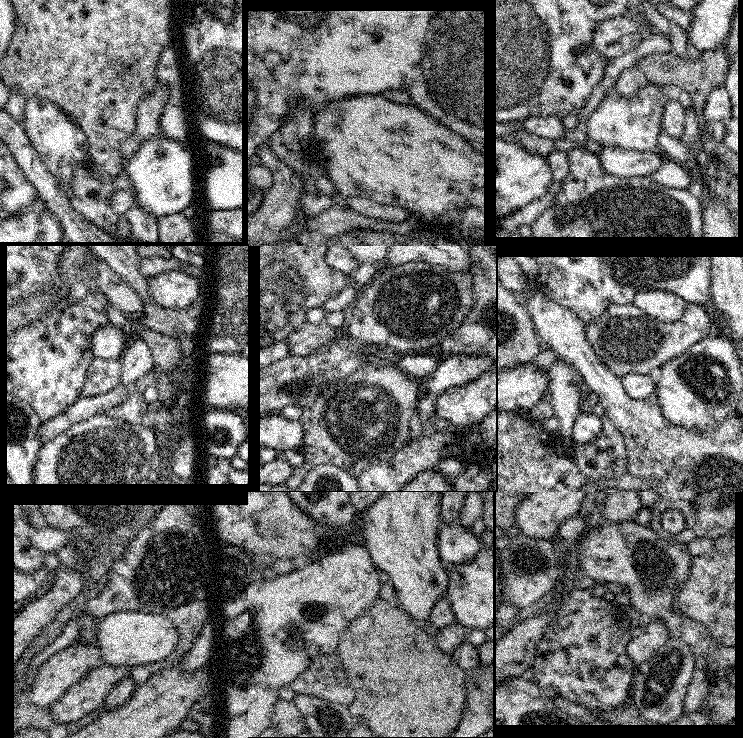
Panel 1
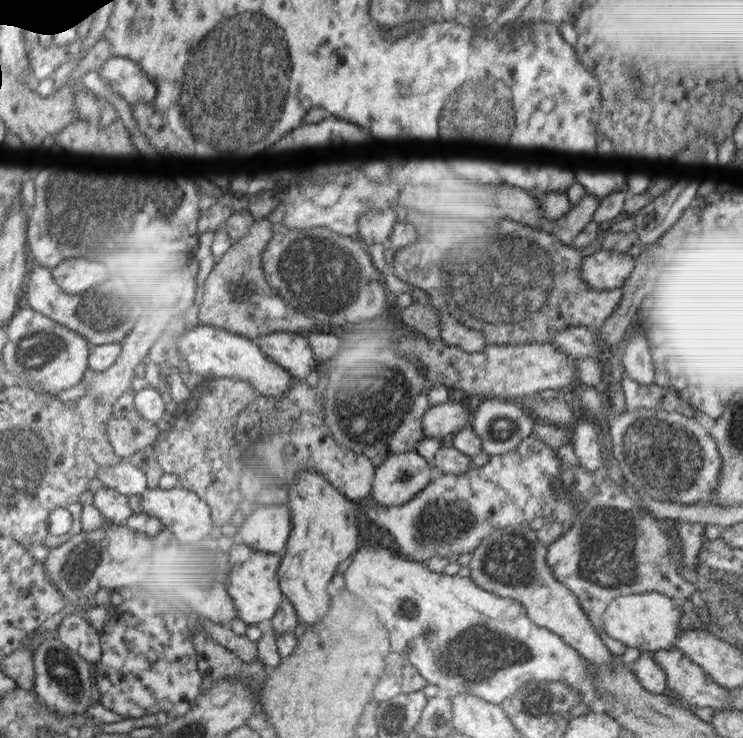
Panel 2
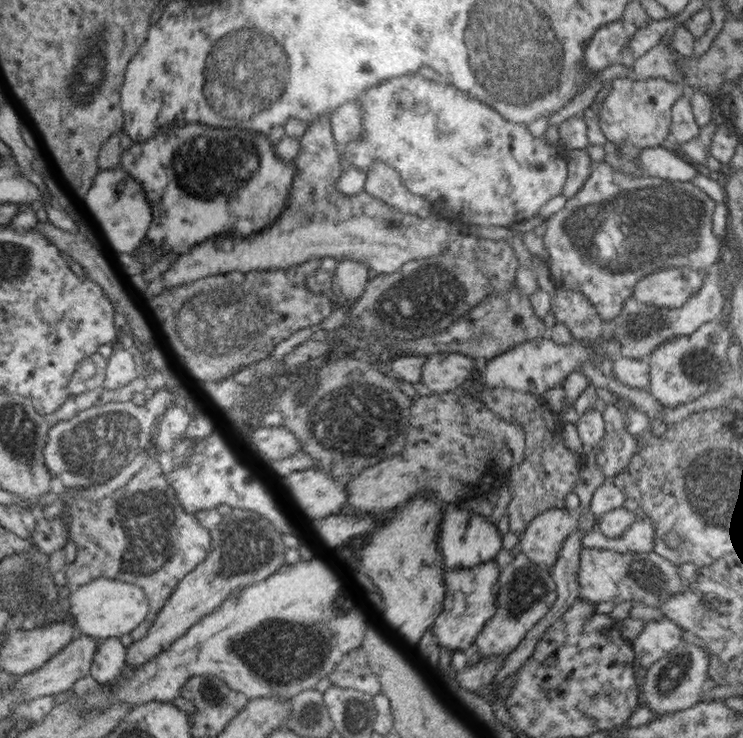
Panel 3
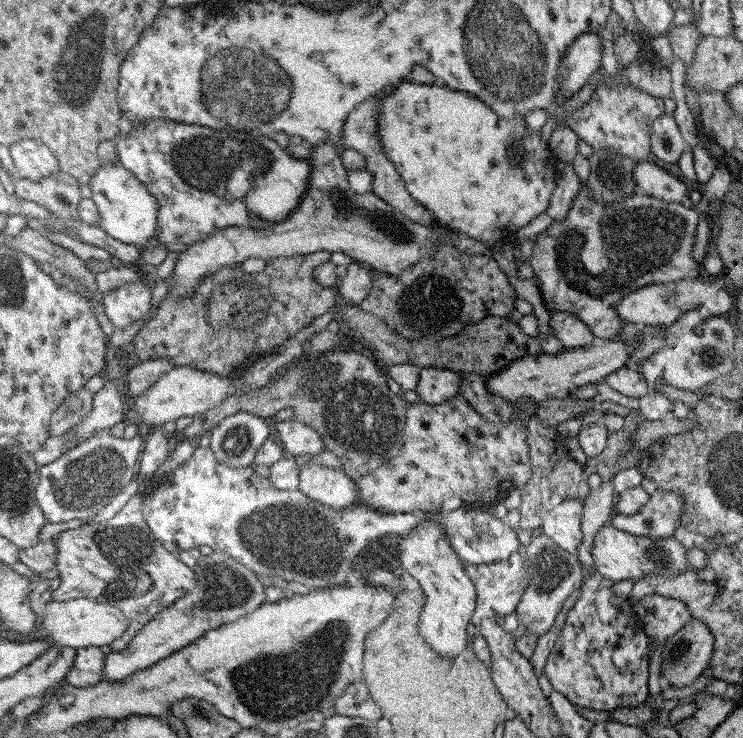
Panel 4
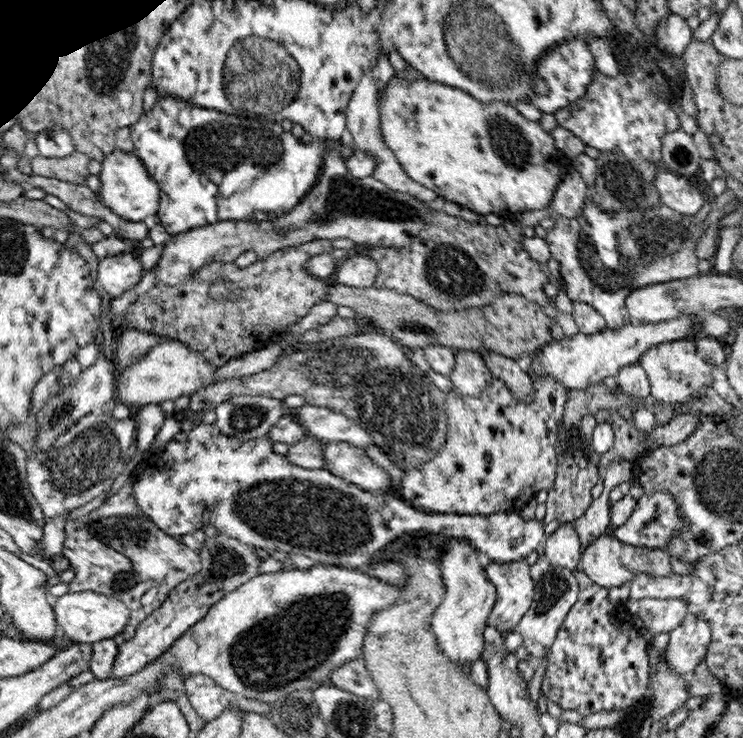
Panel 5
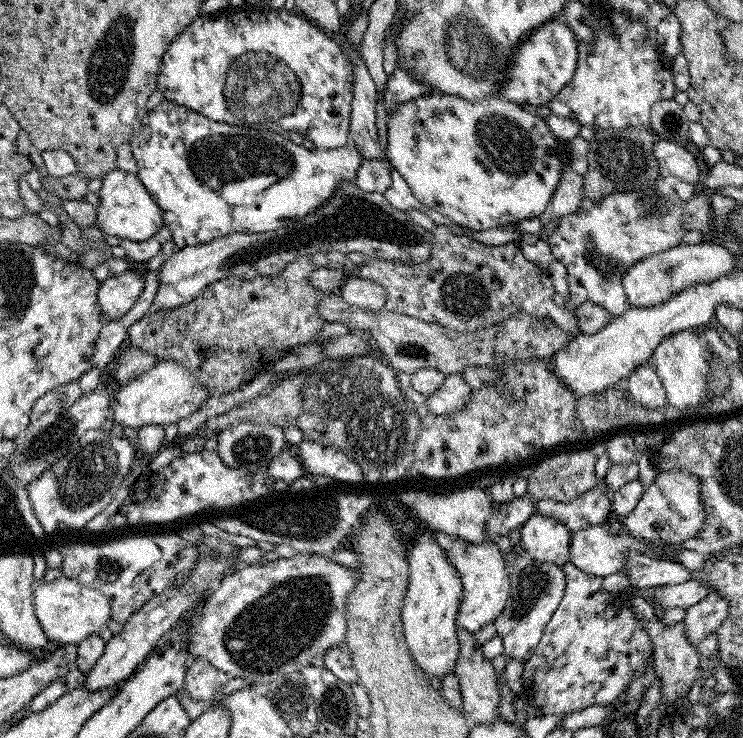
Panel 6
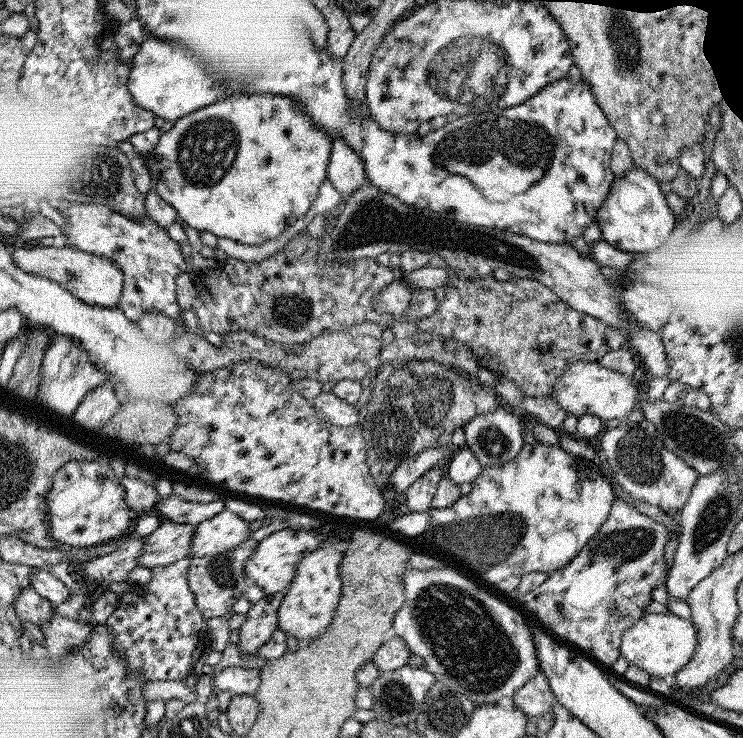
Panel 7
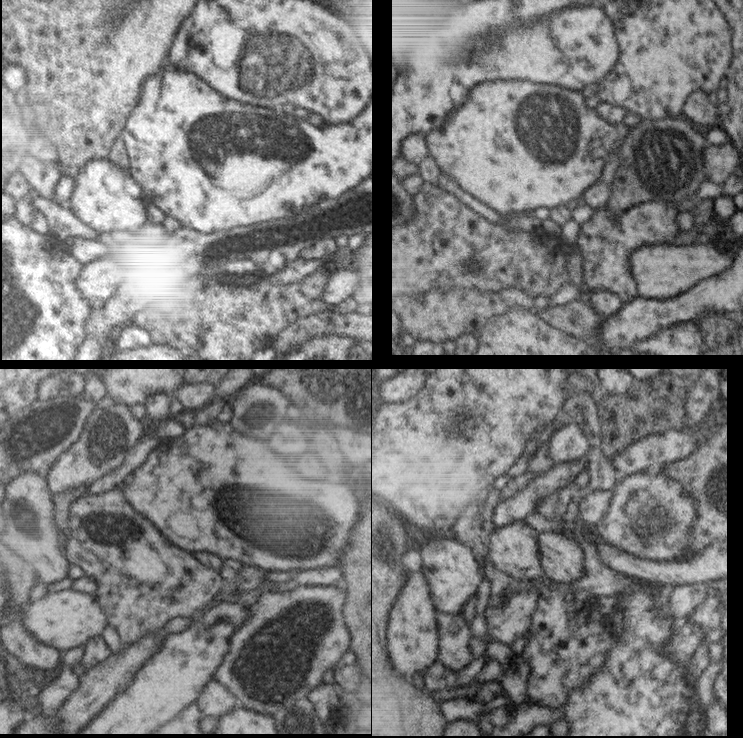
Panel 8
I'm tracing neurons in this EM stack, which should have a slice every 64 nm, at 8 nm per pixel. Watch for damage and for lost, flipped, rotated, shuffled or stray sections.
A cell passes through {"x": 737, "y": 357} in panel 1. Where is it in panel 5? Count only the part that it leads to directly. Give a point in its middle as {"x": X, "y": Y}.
{"x": 676, "y": 371}

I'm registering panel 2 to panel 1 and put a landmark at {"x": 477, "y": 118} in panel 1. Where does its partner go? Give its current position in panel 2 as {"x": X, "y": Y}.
{"x": 241, "y": 143}

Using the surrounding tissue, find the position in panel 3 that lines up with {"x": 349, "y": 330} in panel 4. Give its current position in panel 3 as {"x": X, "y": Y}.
{"x": 340, "y": 337}

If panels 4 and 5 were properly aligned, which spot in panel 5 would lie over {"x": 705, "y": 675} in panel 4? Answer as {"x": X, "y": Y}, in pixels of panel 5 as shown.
{"x": 700, "y": 674}

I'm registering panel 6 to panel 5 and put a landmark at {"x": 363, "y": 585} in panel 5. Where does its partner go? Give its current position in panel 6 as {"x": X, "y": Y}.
{"x": 339, "y": 568}

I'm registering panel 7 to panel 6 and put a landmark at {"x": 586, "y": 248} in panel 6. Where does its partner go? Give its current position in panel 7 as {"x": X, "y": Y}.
{"x": 151, "y": 254}

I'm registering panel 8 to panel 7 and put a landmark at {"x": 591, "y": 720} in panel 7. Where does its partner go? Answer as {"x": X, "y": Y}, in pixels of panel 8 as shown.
{"x": 152, "y": 721}

